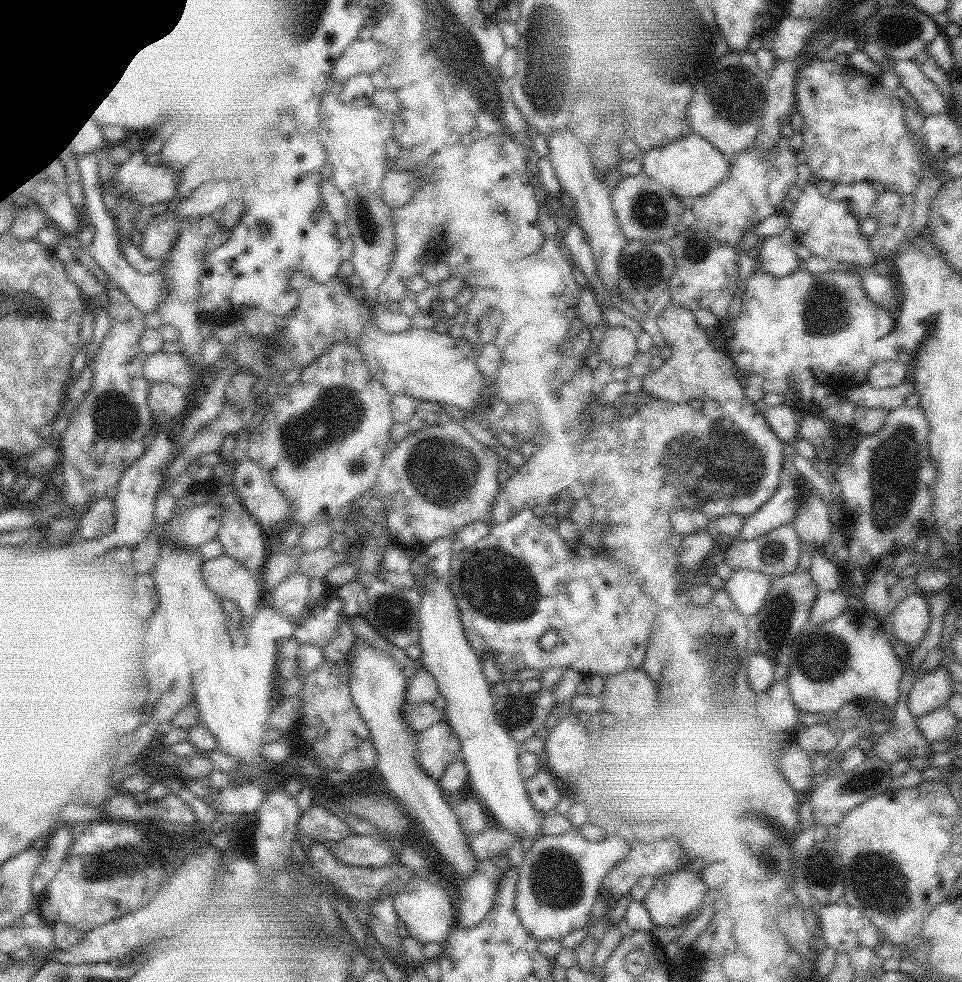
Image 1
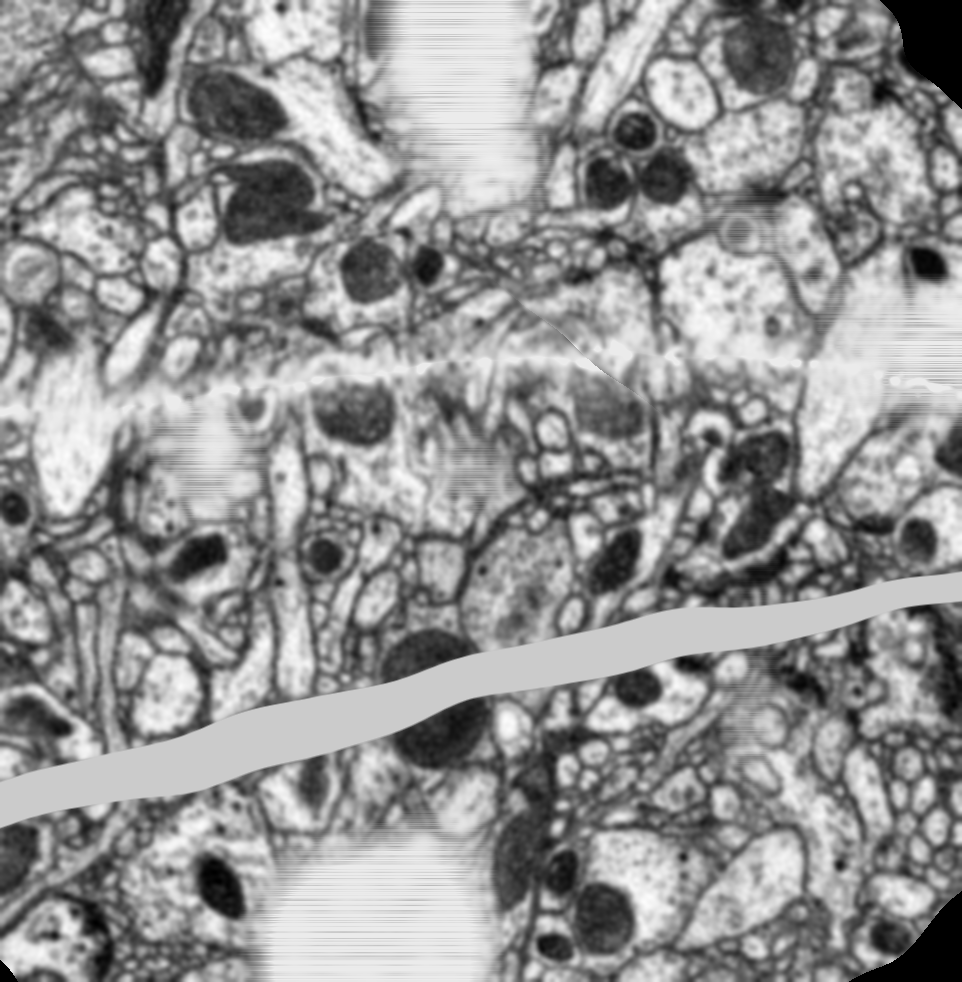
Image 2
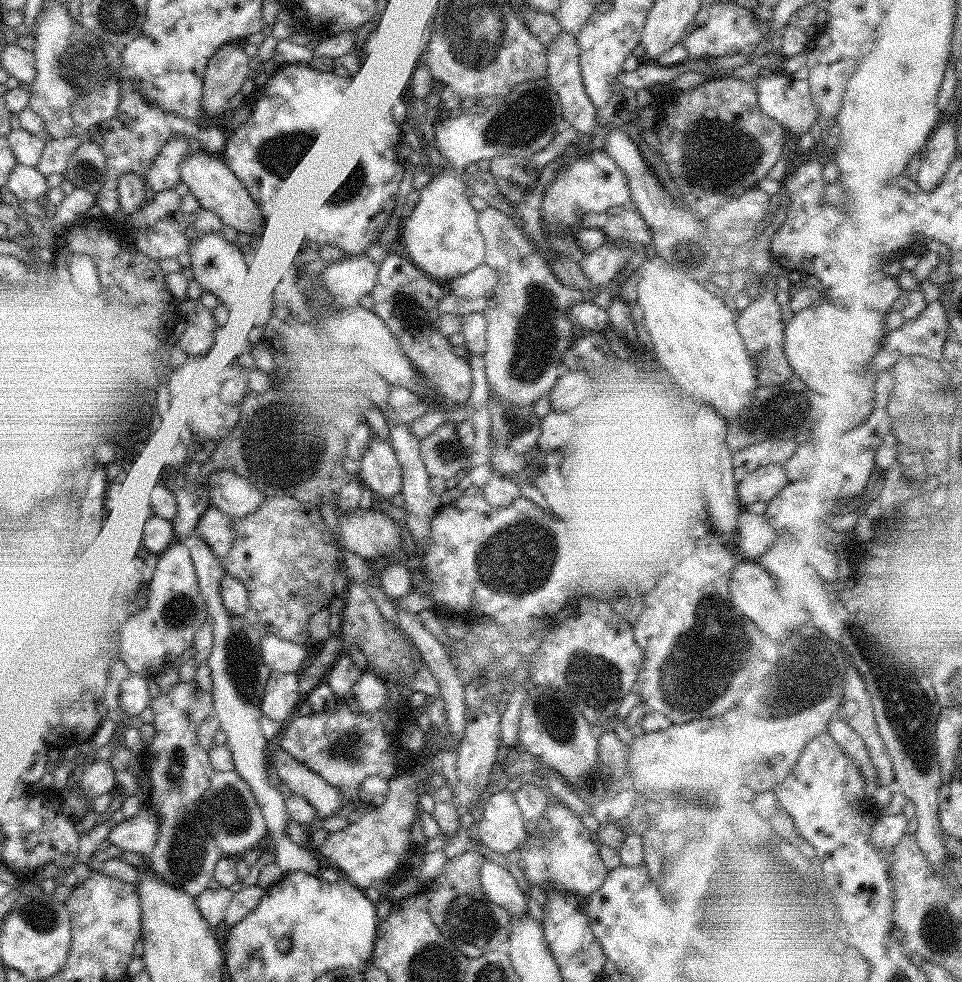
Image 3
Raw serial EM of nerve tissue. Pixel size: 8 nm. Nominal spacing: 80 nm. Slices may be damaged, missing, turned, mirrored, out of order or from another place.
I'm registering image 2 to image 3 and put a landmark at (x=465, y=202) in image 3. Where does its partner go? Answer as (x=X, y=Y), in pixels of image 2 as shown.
(x=130, y=706)

